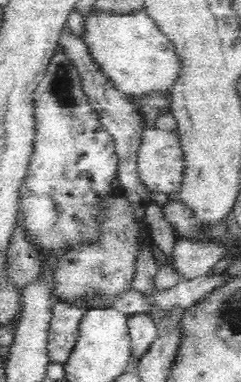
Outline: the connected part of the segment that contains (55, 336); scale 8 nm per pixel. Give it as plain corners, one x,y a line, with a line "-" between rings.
67,301
54,303
49,328
48,355
51,363
64,366
75,346
81,319
88,311
85,306
73,305

